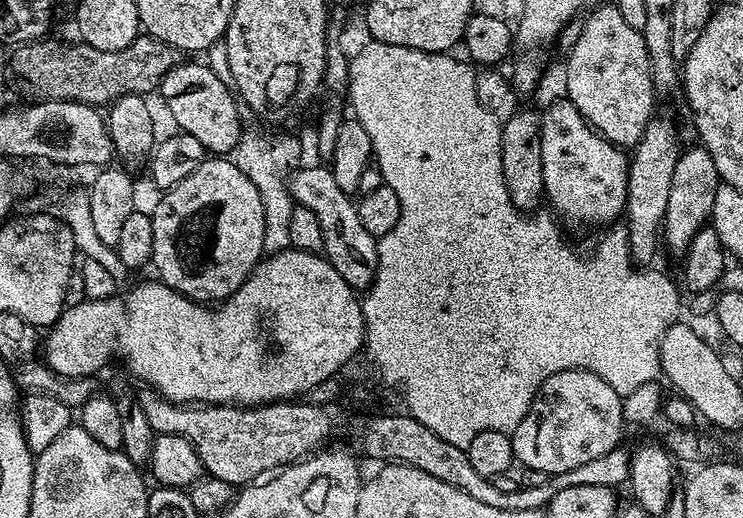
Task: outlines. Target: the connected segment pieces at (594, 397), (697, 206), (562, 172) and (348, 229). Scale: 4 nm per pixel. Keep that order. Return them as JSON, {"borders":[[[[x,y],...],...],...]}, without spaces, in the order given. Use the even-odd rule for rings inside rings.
{"borders":[[[[562,370],[538,390],[526,418],[511,433],[514,454],[525,469],[555,474],[569,472],[614,450],[626,429],[623,399],[598,374],[586,370]]],[[[688,146],[681,151],[678,166],[674,166],[674,175],[670,178],[670,199],[666,201],[662,229],[662,240],[666,248],[678,254],[686,252],[694,236],[711,221],[714,194],[718,194],[721,183],[718,166],[714,166],[714,158],[710,158],[703,146]]],[[[567,98],[540,112],[540,133],[544,196],[552,203],[551,211],[565,225],[615,225],[626,212],[629,153],[596,131]]],[[[297,167],[291,173],[290,187],[293,200],[296,204],[306,206],[306,210],[314,210],[322,226],[323,255],[332,263],[334,270],[342,274],[344,281],[353,290],[367,290],[378,270],[377,237],[372,236],[370,230],[366,230],[366,226],[362,226],[362,218],[358,218],[356,209],[357,201],[337,185],[331,167],[302,167]]]]}

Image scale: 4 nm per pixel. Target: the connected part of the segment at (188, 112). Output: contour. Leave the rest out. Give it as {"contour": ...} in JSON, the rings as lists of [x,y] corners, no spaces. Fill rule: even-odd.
{"contour":[[[181,62],[165,74],[158,89],[158,96],[164,99],[173,122],[177,124],[175,127],[198,138],[204,149],[212,154],[231,153],[239,142],[242,131],[240,112],[236,109],[237,97],[226,83],[225,77],[221,76],[204,64]]]}

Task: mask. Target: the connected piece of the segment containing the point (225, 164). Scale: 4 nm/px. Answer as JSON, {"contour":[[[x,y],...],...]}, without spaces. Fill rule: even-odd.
{"contour":[[[205,158],[198,166],[198,170],[194,170],[194,174],[190,174],[182,182],[178,182],[174,187],[167,189],[163,193],[164,196],[156,204],[156,209],[151,209],[150,215],[152,225],[154,226],[154,250],[152,251],[151,263],[156,264],[156,272],[159,279],[166,286],[170,286],[175,292],[180,292],[184,296],[197,302],[223,302],[229,296],[235,294],[240,287],[248,280],[248,275],[256,269],[262,257],[265,255],[263,246],[263,234],[265,233],[266,221],[263,217],[262,199],[258,194],[258,189],[254,183],[250,182],[246,174],[242,174],[238,165],[228,158]]]}

